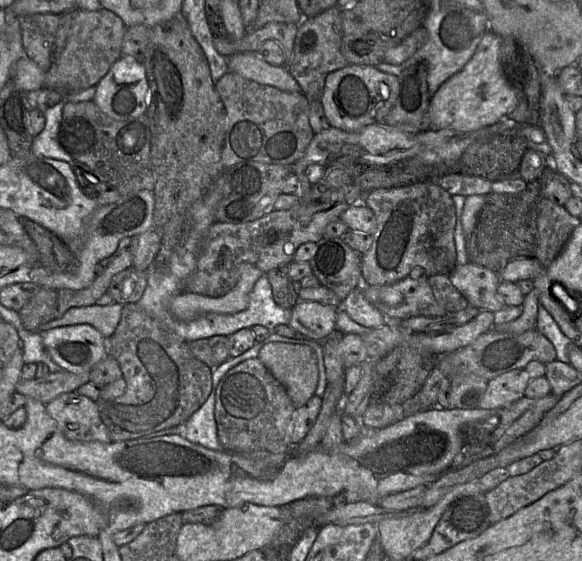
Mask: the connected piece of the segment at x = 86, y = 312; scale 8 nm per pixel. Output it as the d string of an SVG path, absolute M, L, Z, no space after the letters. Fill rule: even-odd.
M113 302L109 305L91 305L70 308L62 317L42 325L36 332L45 332L61 326L89 324L95 327L104 338L111 338L120 322L123 305Z

